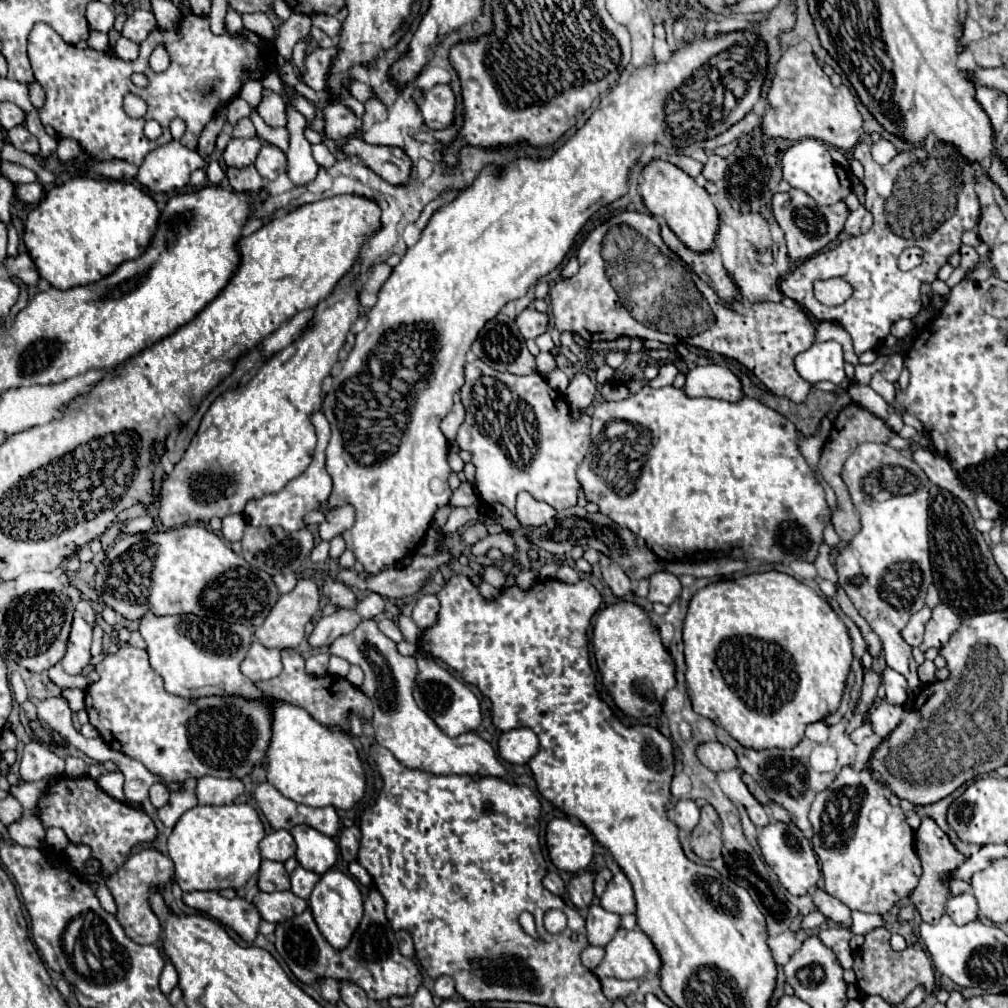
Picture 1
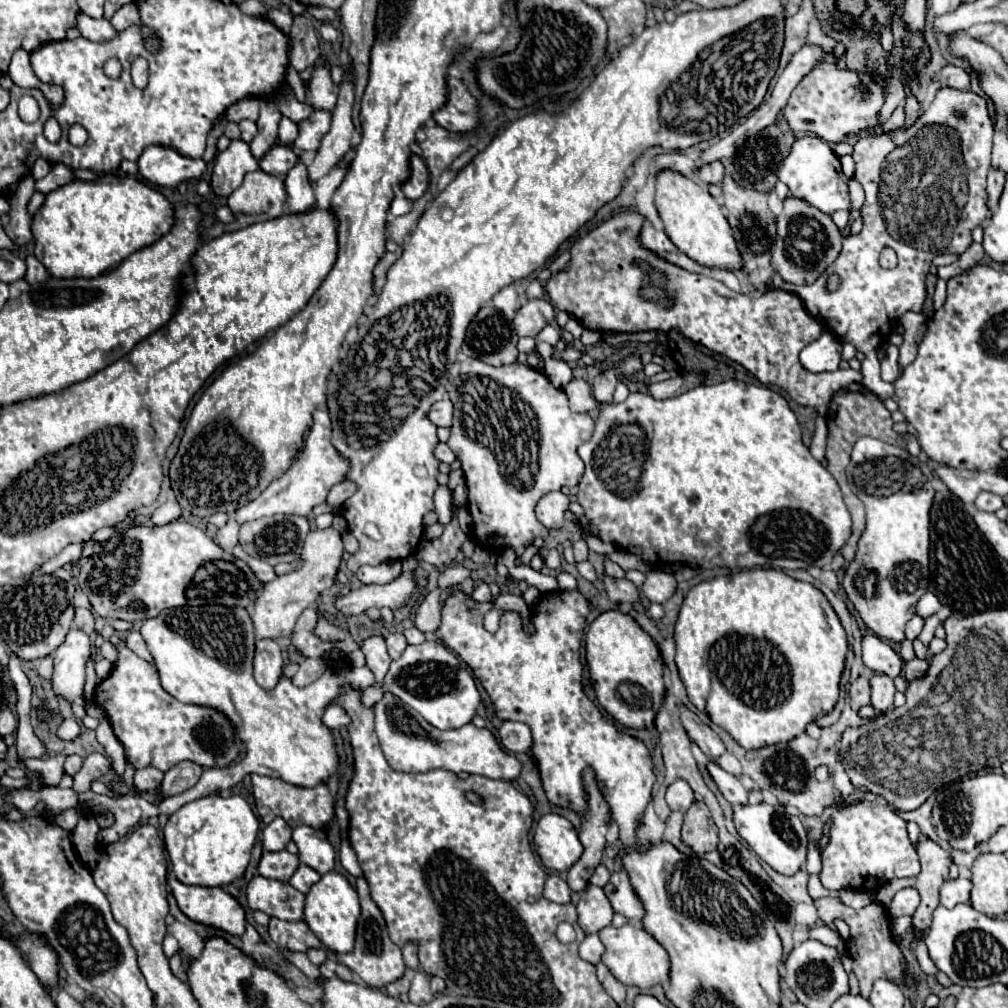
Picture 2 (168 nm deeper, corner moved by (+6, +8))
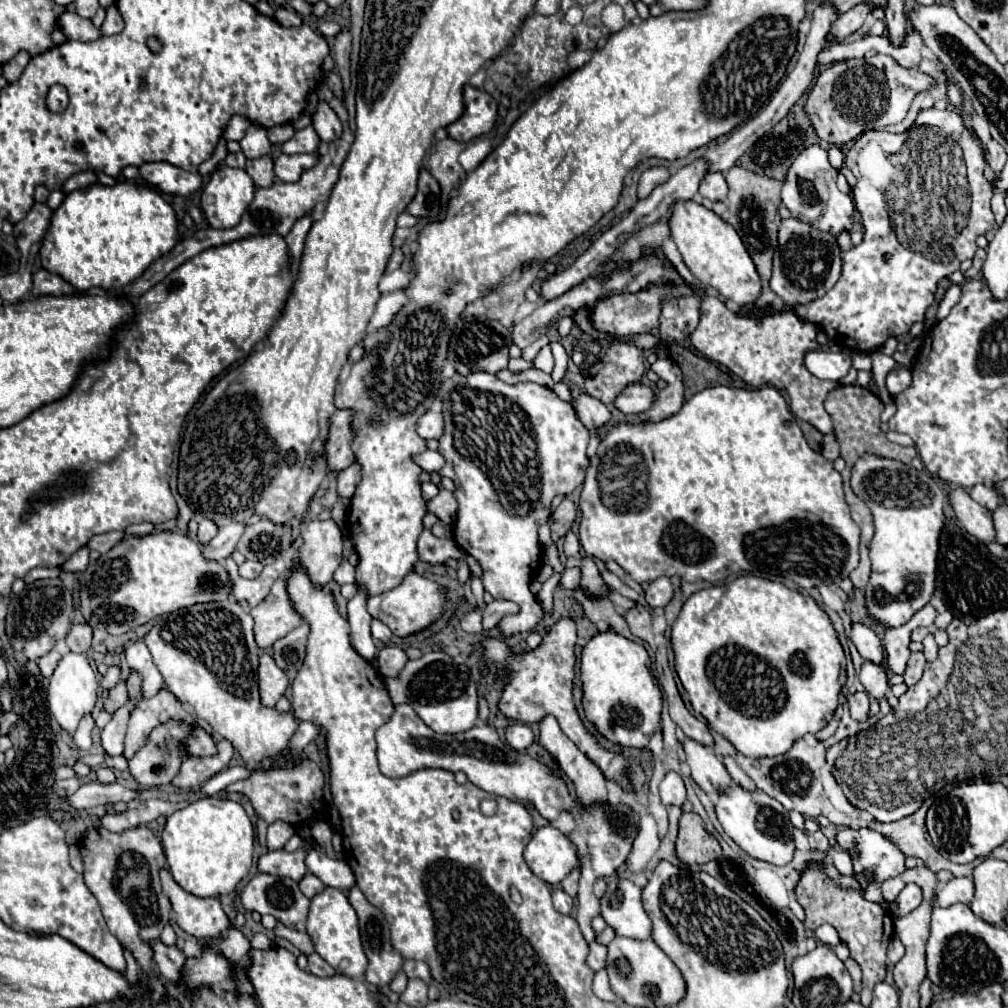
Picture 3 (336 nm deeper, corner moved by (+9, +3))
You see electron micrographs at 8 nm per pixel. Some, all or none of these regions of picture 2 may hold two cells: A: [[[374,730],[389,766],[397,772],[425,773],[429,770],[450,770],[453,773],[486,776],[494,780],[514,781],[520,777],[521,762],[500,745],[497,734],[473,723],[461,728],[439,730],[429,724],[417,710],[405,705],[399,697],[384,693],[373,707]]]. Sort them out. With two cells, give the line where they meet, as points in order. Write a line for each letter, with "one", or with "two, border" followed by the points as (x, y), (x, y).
A: one

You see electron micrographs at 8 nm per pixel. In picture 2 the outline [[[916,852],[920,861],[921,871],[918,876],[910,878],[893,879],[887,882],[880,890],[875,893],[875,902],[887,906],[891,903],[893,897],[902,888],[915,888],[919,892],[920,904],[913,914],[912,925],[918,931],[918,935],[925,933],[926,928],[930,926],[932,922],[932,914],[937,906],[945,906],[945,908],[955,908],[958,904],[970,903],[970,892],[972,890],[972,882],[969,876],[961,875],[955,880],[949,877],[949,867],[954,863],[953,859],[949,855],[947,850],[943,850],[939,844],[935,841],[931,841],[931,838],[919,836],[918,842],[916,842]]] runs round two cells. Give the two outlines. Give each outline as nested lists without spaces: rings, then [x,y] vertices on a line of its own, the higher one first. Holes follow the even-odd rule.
[[[919,836],[918,842],[916,842],[916,852],[920,861],[921,871],[918,876],[910,878],[893,879],[887,882],[880,890],[875,893],[875,902],[887,906],[891,903],[893,897],[902,888],[915,888],[919,892],[920,904],[913,914],[912,925],[918,931],[918,935],[925,933],[926,928],[930,926],[932,922],[932,914],[937,906],[940,906],[940,888],[950,880],[949,867],[954,863],[953,859],[949,855],[947,850],[943,850],[939,844],[935,841],[931,841],[931,838]]]
[[[961,875],[955,880],[950,879],[940,888],[940,905],[952,909],[958,904],[968,904],[971,890],[972,882],[969,876],[964,878],[964,875]]]

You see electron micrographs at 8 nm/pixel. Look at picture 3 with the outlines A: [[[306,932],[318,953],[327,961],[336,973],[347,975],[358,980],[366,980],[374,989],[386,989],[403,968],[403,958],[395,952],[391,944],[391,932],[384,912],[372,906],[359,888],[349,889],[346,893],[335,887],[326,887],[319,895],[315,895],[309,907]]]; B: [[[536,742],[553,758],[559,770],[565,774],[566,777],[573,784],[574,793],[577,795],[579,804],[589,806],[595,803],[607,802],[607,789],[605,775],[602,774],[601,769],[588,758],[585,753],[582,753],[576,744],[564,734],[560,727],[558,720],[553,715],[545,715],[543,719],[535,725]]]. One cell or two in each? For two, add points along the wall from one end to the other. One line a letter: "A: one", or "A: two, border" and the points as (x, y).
A: two, border (346, 893), (347, 900), (357, 917), (362, 948), (367, 959), (364, 978)
B: one

